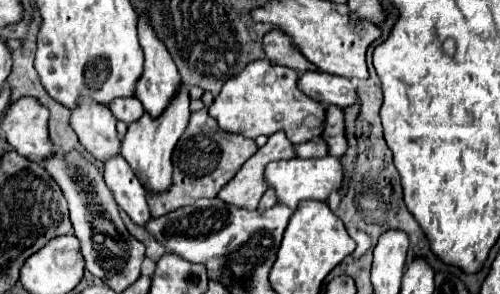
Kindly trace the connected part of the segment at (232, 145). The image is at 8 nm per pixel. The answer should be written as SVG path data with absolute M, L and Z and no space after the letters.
M199 110L191 114L189 126L179 138L173 150L173 182L165 192L149 192L147 190L147 204L151 216L163 216L181 206L195 204L199 198L215 198L217 192L235 176L239 166L257 152L255 140L243 136L231 136L217 128L217 122L207 114L207 110Z

